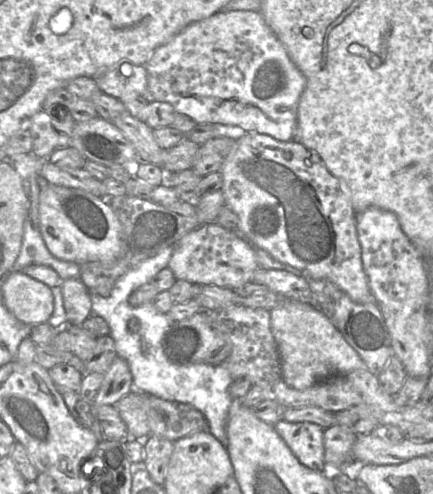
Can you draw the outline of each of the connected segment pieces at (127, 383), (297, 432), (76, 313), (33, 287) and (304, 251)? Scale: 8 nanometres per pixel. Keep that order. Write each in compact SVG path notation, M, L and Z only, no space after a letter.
M117 356L104 373L102 385L93 400L93 404L114 405L133 390L132 374L127 362Z
M280 420L274 428L301 464L323 472L325 467L323 427L311 422Z
M80 278L64 279L60 285L68 324L80 326L91 316L91 294Z
M10 271L3 278L2 297L6 308L21 322L48 322L54 310L49 286L23 271Z
M247 132L238 136L219 171L223 178L221 191L223 193L226 206L237 215L238 232L251 245L253 245L255 248L266 251L271 257L279 262L307 272L314 279L324 279L332 282L355 302L376 302L370 290L368 279L363 269L361 246L357 236L356 217L351 202L350 191L345 183L335 177L327 169L316 152L308 149L296 139L291 141L279 141L266 134Z

